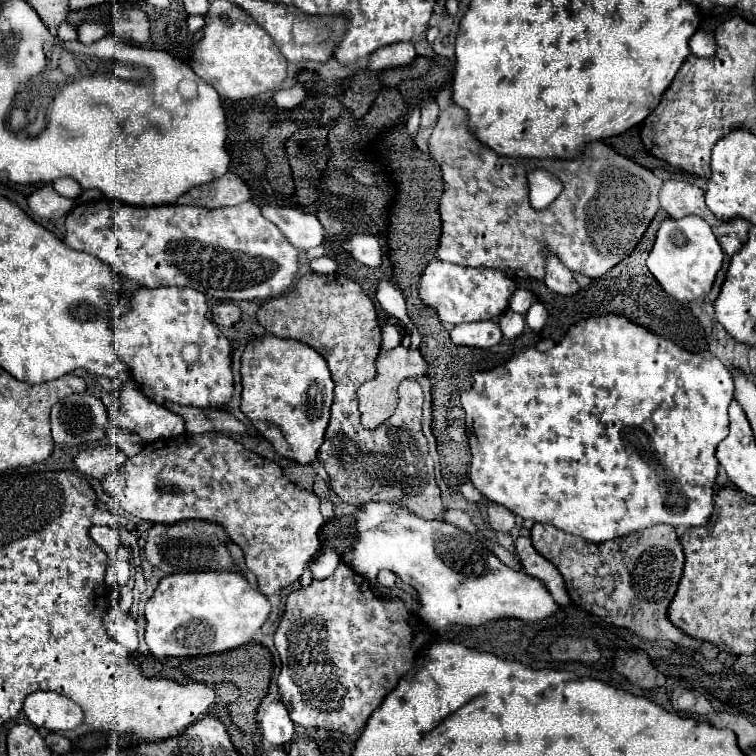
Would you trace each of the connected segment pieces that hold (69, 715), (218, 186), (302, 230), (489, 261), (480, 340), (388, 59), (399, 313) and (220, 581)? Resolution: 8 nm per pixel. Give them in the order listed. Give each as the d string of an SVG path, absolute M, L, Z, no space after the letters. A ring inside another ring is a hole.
M36 691L30 693L24 701L24 713L30 719L32 725L36 727L46 727L48 731L66 731L66 729L74 729L82 723L82 709L68 697L58 695L54 691Z
M228 171L220 179L214 179L212 183L198 187L198 191L190 189L186 195L182 195L176 201L176 205L202 205L214 209L224 205L238 205L248 199L250 199L250 191L244 185L244 181L236 177L232 171Z
M264 205L262 215L272 221L298 251L306 251L324 241L324 229L312 213L304 213L296 207Z
M450 105L446 111L442 111L428 139L428 149L434 161L440 165L444 179L444 195L438 207L442 219L442 233L434 251L434 257L440 261L466 267L486 265L492 269L502 269L510 279L544 279L542 253L548 247L562 259L566 267L570 267L570 271L578 271L590 279L596 279L634 251L650 221L660 209L658 193L662 187L662 179L658 179L652 171L640 167L638 163L630 161L628 157L620 155L604 141L588 145L584 155L576 161L498 157L468 131L466 111ZM532 169L546 169L554 173L564 185L558 199L542 211L532 209L528 203L526 173Z
M476 321L476 323L462 323L450 331L450 339L456 345L480 347L490 349L502 341L502 331L494 321Z
M410 41L394 43L394 45L386 45L382 49L376 49L370 55L368 67L372 71L382 71L382 69L390 69L390 67L408 65L408 63L412 63L414 57L416 57L416 51L414 51L414 45Z
M378 281L378 283L376 283L376 301L380 303L380 307L382 307L388 315L398 317L398 319L410 329L410 333L414 335L414 337L412 337L412 347L418 347L420 341L416 339L416 329L414 329L414 325L410 323L410 319L408 319L408 315L406 315L406 301L404 301L402 293L400 293L390 281Z
M186 573L166 575L152 599L146 603L146 643L154 657L194 657L236 649L254 639L254 633L264 625L270 613L268 599L250 587L238 573Z

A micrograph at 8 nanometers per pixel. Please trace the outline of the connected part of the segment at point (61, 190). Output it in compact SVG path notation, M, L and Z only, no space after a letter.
M58 179L56 185L52 185L52 187L54 187L54 191L56 191L58 195L72 197L72 199L76 199L76 197L82 193L82 187L80 187L74 179Z

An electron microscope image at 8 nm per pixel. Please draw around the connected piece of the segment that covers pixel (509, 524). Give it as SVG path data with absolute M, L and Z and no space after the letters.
M488 501L487 513L490 517L490 527L495 531L511 531L514 529L514 513L510 513L510 509L494 503L494 501Z

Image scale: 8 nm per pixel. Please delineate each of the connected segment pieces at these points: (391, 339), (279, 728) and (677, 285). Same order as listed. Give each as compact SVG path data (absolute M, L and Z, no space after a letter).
M396 325L382 327L382 351L390 351L402 343L402 333Z
M278 701L272 703L272 705L266 709L260 725L262 725L264 739L266 739L270 745L274 745L274 747L284 747L286 743L292 741L294 723L290 721L288 711L286 711L286 707L284 707L282 703L278 703Z
M690 215L682 219L662 221L656 235L656 243L648 255L646 265L670 297L674 297L680 303L690 303L690 301L704 299L710 293L716 273L722 267L722 259L724 259L724 253L710 225L700 217Z

